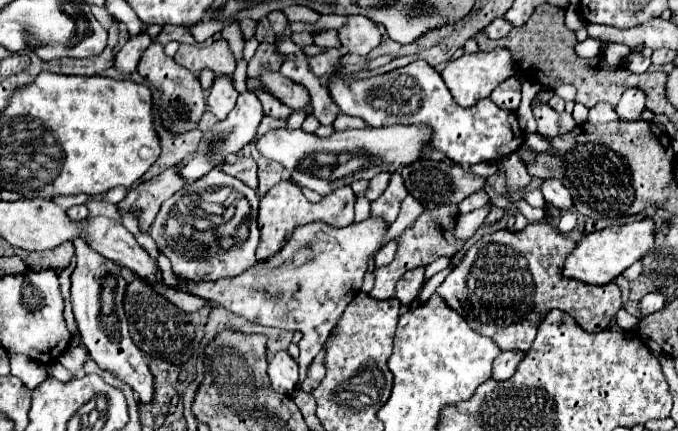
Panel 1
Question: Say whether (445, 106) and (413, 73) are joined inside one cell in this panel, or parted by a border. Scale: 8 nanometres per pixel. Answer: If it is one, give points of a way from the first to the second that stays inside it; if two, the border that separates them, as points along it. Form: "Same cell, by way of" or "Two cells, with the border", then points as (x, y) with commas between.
Same cell, by way of (433, 101), (428, 87)

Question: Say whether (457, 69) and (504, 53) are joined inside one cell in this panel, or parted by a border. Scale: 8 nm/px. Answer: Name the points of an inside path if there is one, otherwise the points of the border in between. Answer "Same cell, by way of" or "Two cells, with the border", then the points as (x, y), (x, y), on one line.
Same cell, by way of (481, 64)

